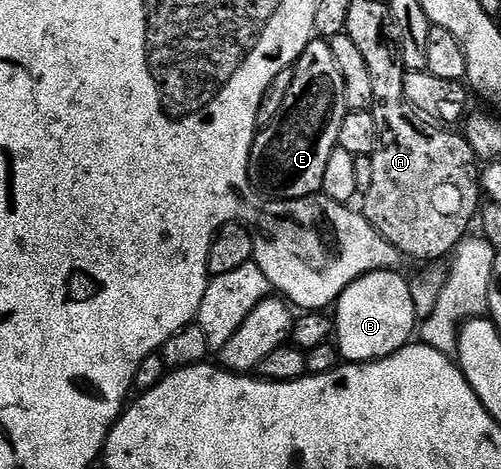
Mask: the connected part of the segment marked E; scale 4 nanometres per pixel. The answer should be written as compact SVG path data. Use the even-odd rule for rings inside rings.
M313 37L292 67L292 88L282 111L272 124L255 133L250 149L250 180L259 191L278 200L297 200L317 195L324 184L328 156L338 147L340 124L347 114L344 76L336 68L336 55L329 41Z

